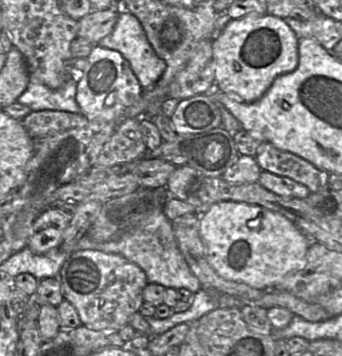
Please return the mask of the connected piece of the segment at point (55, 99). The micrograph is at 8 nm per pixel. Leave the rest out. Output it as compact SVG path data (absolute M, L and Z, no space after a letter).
M73 72L62 87L53 90L30 74L28 86L17 101L28 106L31 111L54 110L80 113L79 105L75 100L77 83L78 73Z

